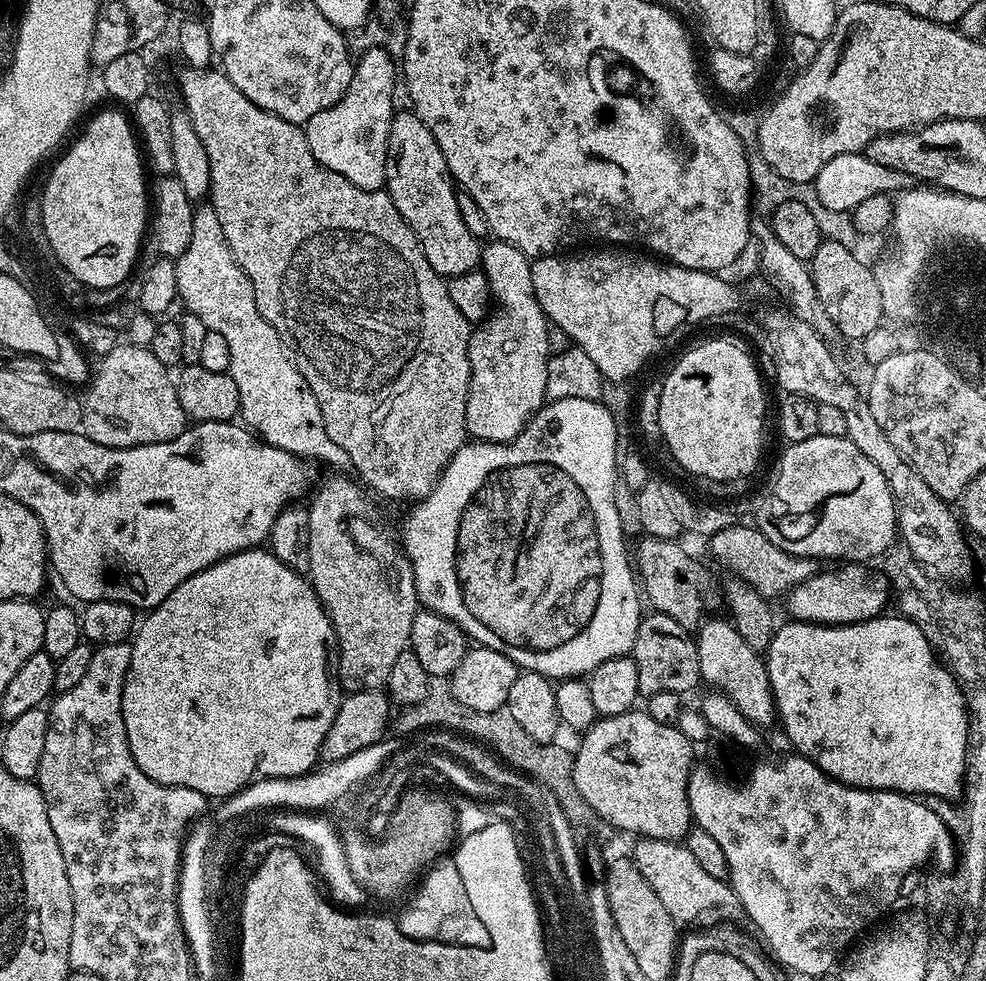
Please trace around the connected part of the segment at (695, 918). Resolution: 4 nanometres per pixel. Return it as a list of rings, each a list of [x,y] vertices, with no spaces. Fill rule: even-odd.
[[[643,838],[637,839],[635,843],[636,849],[630,852],[630,858],[638,866],[642,878],[650,882],[654,894],[658,894],[662,906],[666,906],[670,918],[677,925],[699,925],[712,918],[707,916],[712,916],[715,912],[720,915],[717,917],[728,922],[739,921],[744,916],[744,907],[740,905],[740,899],[736,897],[731,883],[728,880],[710,878],[710,874],[706,874],[706,870],[702,870],[702,865],[695,860],[694,854],[690,854],[687,843]]]

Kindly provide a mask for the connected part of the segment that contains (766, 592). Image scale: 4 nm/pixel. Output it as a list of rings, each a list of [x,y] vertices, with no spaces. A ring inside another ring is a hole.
[[[733,522],[726,529],[720,529],[710,538],[712,544],[712,556],[720,564],[725,564],[731,575],[740,580],[745,580],[758,594],[775,598],[783,597],[791,589],[793,584],[802,580],[808,580],[818,572],[817,561],[811,556],[795,556],[770,542],[766,534],[762,534],[755,526],[747,528],[744,524]]]

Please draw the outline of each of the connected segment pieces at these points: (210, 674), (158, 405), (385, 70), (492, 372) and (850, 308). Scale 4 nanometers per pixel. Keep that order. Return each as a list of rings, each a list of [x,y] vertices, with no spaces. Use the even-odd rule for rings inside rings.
[[[267,547],[251,548],[227,556],[214,566],[186,578],[182,586],[174,589],[145,616],[148,617],[139,621],[131,641],[130,670],[122,690],[122,718],[126,726],[126,738],[130,742],[130,754],[146,778],[154,778],[154,782],[166,786],[198,790],[198,794],[209,798],[227,798],[251,784],[255,776],[295,777],[311,773],[317,767],[320,747],[324,744],[326,734],[330,734],[330,726],[334,726],[334,718],[338,714],[342,689],[333,665],[328,665],[328,643],[331,645],[334,640],[332,623],[312,588],[311,580],[283,564]]]
[[[120,342],[95,365],[94,375],[82,396],[80,423],[83,435],[92,439],[95,444],[107,448],[133,448],[158,442],[170,442],[178,438],[186,427],[186,417],[178,402],[178,394],[169,369],[164,367],[148,348],[139,348],[127,342]]]
[[[368,48],[355,61],[346,94],[334,106],[314,114],[303,125],[306,142],[322,166],[342,174],[354,186],[378,192],[384,188],[388,135],[394,115],[392,91],[398,88],[398,64],[384,48]]]
[[[492,238],[489,239],[489,241],[489,244],[485,243],[480,249],[479,267],[482,269],[486,282],[488,283],[488,291],[491,299],[494,301],[494,307],[483,320],[479,321],[479,323],[473,327],[472,337],[468,343],[468,353],[470,354],[470,386],[468,387],[468,397],[466,398],[466,426],[468,427],[468,436],[471,437],[473,441],[485,440],[491,444],[509,444],[511,440],[518,438],[518,434],[528,425],[528,420],[531,416],[533,416],[539,408],[543,408],[546,403],[547,364],[550,357],[550,349],[548,350],[548,328],[550,329],[550,321],[548,317],[545,316],[542,306],[534,294],[532,260],[529,256],[522,254],[522,250],[510,246],[504,240]]]
[[[821,239],[820,245],[818,246],[818,250],[811,258],[810,261],[810,271],[812,273],[812,285],[814,286],[814,290],[816,291],[816,300],[818,301],[819,307],[822,309],[824,307],[824,312],[828,315],[828,320],[833,324],[834,327],[837,328],[838,331],[841,332],[842,335],[845,336],[846,339],[852,340],[852,342],[858,342],[862,337],[866,334],[870,334],[870,330],[874,330],[875,328],[881,327],[882,321],[880,319],[885,319],[886,313],[884,307],[882,306],[882,290],[878,290],[878,278],[876,277],[875,271],[871,267],[868,268],[863,264],[864,260],[859,256],[855,256],[851,253],[850,250],[846,250],[845,246],[842,246],[842,242],[840,241],[832,241],[827,239]]]

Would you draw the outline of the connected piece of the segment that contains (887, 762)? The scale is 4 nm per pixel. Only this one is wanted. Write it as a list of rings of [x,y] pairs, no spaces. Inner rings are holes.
[[[881,614],[863,620],[862,622],[854,622],[853,624],[807,624],[805,620],[792,620],[788,624],[781,623],[776,629],[774,638],[770,642],[766,653],[766,663],[768,666],[768,677],[770,678],[770,686],[772,687],[772,699],[776,705],[778,713],[778,724],[784,727],[784,732],[788,735],[788,740],[793,744],[795,751],[801,756],[805,756],[810,762],[818,765],[822,771],[831,780],[837,780],[843,784],[849,784],[852,788],[873,788],[874,790],[882,790],[883,792],[903,792],[905,796],[914,796],[917,798],[929,798],[937,796],[940,799],[955,801],[961,795],[965,786],[965,772],[968,764],[968,754],[970,751],[970,713],[968,706],[964,702],[964,692],[960,689],[960,683],[948,672],[948,669],[937,659],[937,655],[933,652],[931,645],[928,644],[926,638],[923,637],[922,630],[918,628],[913,620],[909,620],[907,616],[901,614]]]

